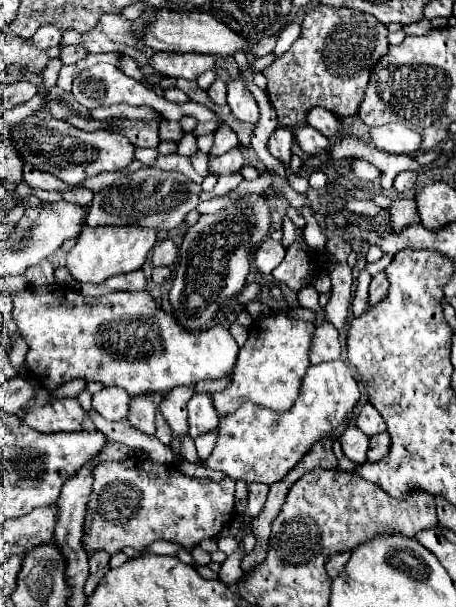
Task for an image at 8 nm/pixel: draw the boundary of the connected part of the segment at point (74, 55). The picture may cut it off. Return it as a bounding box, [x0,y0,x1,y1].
[59,46,87,64]

